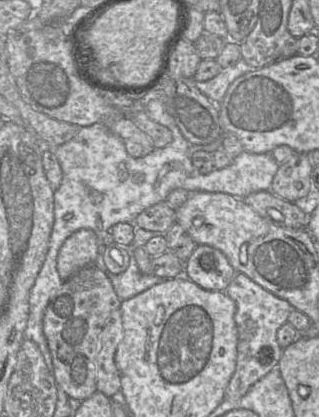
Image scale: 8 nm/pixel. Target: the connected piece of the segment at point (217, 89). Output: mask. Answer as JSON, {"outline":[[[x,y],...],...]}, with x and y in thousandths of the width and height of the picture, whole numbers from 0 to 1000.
{"outline":[[[759,137],[724,163],[696,165],[671,187],[627,197],[611,194],[611,206],[674,249],[687,249],[702,235],[718,206],[749,185],[799,170]]]}

